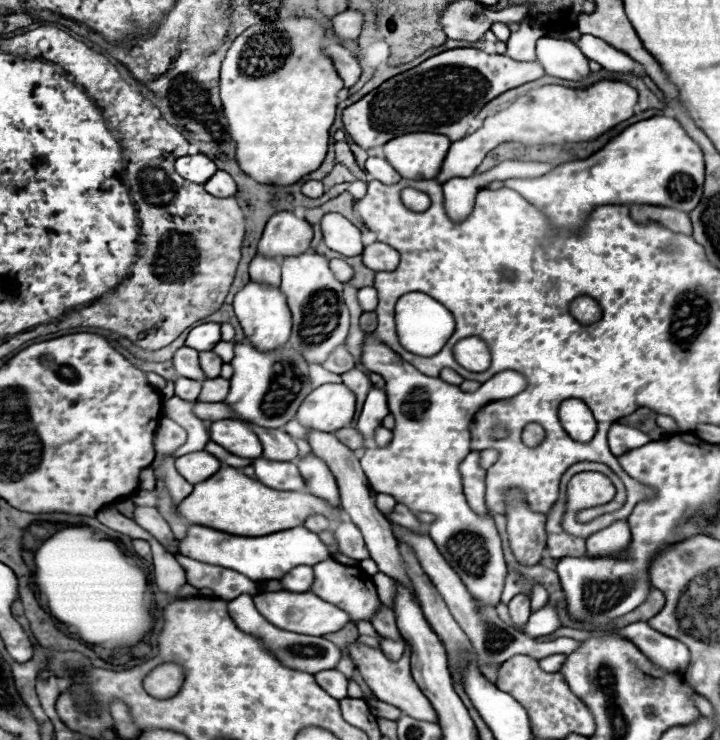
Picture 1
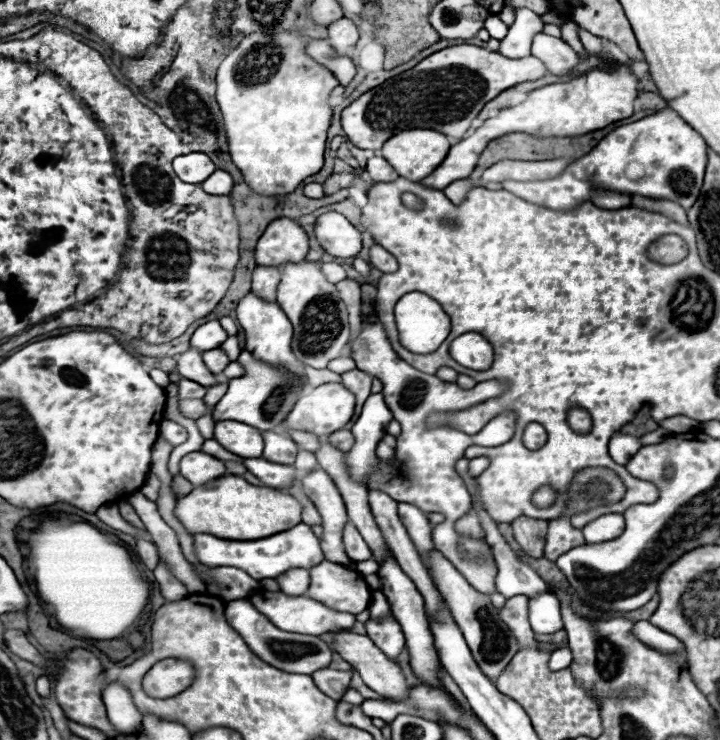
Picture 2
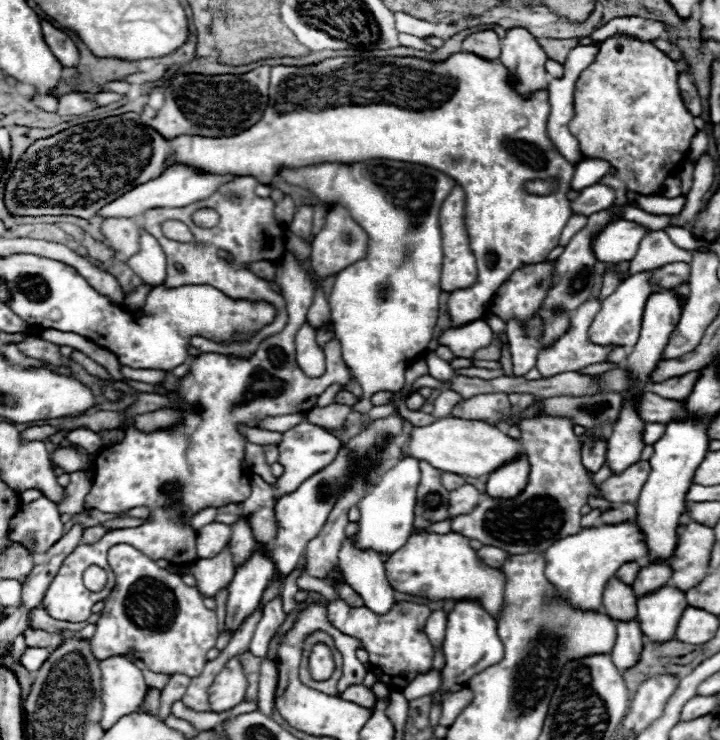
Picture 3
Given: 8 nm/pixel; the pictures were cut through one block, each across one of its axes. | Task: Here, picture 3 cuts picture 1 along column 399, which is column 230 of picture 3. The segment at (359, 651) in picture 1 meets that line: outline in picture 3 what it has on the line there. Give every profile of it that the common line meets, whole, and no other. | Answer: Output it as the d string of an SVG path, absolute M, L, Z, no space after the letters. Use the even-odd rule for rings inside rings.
M232 658L222 672L216 676L212 688L210 688L210 706L212 712L224 712L234 708L244 700L248 688L248 680L244 674L244 668L238 658Z

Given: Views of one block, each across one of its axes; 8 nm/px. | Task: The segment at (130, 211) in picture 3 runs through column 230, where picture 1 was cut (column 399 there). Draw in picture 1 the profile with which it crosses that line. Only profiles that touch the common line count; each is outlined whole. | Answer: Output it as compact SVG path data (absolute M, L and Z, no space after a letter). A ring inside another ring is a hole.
M368 158L364 168L372 180L378 180L382 184L396 184L400 180L400 174L384 158Z

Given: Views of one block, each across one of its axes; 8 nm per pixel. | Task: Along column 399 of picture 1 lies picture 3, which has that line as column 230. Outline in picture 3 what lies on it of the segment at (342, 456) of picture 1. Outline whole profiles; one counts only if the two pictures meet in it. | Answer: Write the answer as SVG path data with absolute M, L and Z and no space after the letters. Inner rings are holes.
M226 546L214 558L200 558L190 574L196 576L196 588L202 594L216 596L216 592L228 586L234 576L234 560L230 548Z

